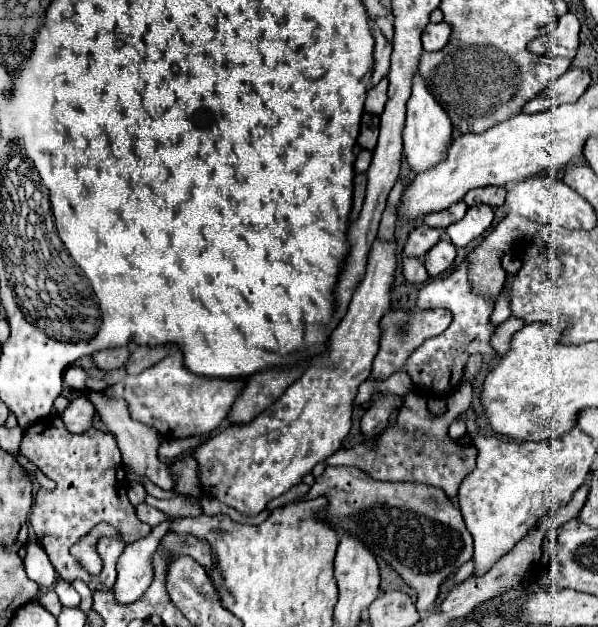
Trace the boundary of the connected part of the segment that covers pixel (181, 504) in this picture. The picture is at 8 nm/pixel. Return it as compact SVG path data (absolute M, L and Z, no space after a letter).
M146 495L144 501L152 507L162 509L164 513L176 515L176 517L188 517L188 515L200 515L202 513L202 509L196 507L192 501L186 501L186 497L174 497L174 499L168 499L168 501L158 501L156 497Z

